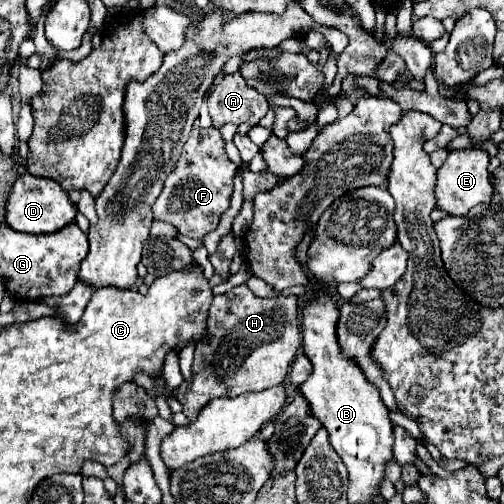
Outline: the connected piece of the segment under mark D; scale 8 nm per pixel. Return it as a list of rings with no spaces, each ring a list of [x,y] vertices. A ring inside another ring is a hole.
[[[23,174],[7,202],[7,224],[17,232],[29,232],[29,234],[41,234],[41,232],[57,232],[57,228],[65,228],[65,224],[71,224],[77,216],[77,206],[71,202],[69,194],[57,184],[53,178]]]

